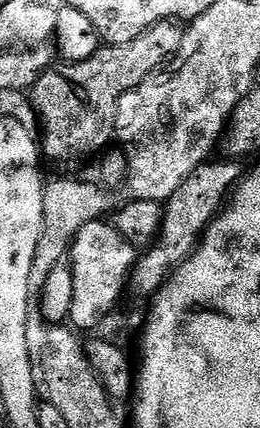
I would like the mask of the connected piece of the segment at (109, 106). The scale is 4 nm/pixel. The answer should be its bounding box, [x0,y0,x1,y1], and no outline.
[30,18,185,162]

